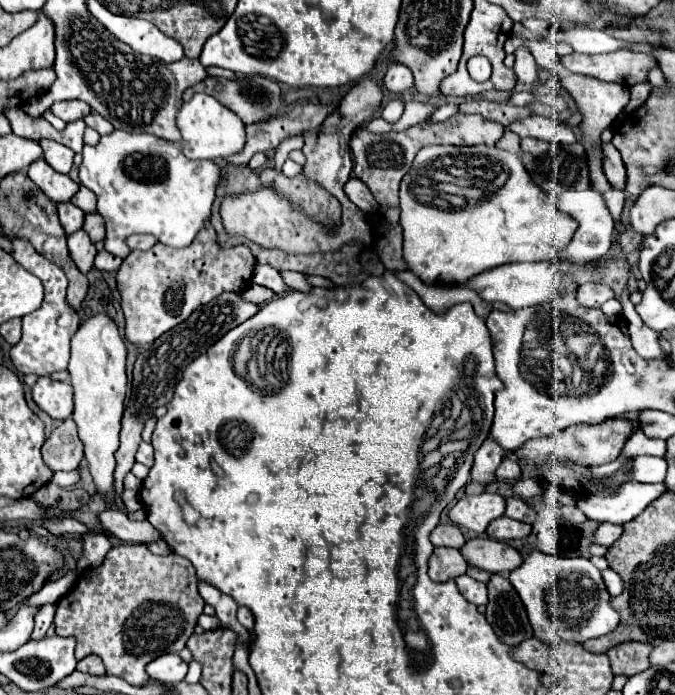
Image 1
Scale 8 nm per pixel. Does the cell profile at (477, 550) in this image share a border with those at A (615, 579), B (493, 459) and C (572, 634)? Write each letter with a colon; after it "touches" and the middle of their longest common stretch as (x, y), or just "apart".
A: apart
B: apart
C: touches (518, 566)

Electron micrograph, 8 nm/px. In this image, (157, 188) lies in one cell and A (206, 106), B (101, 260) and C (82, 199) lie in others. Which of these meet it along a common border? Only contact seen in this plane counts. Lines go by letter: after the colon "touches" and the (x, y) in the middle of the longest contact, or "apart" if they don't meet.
A: touches (194, 159)
B: touches (112, 253)
C: touches (92, 192)

